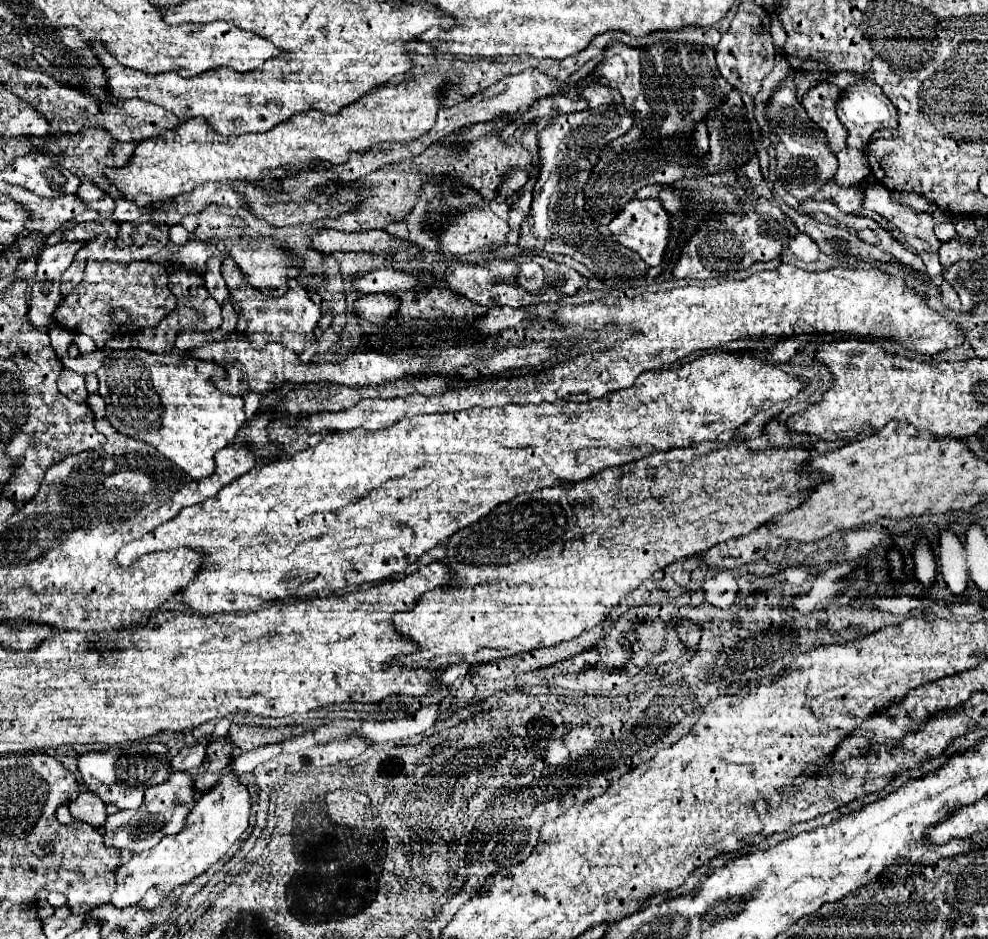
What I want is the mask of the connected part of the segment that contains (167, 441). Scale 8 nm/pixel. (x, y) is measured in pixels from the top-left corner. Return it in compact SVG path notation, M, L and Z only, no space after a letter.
M142 349L114 351L96 371L100 381L100 395L106 401L106 419L120 433L154 445L166 459L176 463L192 479L202 479L214 473L214 453L232 445L238 429L246 421L244 401L216 389L212 377L224 377L224 367L212 361L200 361L178 353L150 353Z

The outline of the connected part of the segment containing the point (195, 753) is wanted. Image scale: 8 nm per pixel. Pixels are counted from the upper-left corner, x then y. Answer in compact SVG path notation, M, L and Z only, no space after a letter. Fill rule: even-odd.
M192 745L192 747L180 749L170 759L170 767L174 771L194 771L204 761L204 753L206 753L206 747L204 745Z

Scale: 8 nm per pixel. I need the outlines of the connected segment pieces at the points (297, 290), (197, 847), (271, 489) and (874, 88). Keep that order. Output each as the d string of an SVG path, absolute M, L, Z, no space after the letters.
M224 259L222 277L228 285L232 305L238 313L236 331L240 337L246 337L254 349L264 349L264 345L268 345L268 343L280 343L296 353L302 353L308 345L314 343L314 329L316 329L316 323L320 321L322 313L310 301L306 289L302 289L298 285L298 281L288 281L288 285L290 285L288 295L276 299L276 297L266 297L266 295L262 295L262 291L246 285L242 273L238 271L238 267L232 259Z
M226 773L220 783L204 793L196 807L188 813L184 829L178 835L162 837L162 841L130 861L118 865L116 869L116 891L112 895L112 905L118 909L138 905L150 887L158 887L162 895L174 891L176 887L188 883L190 879L202 875L212 863L216 863L246 831L250 819L250 797L244 785L238 783L234 773Z
M750 351L736 353L706 353L698 357L692 363L686 363L680 369L660 369L660 371L646 371L642 373L636 383L630 389L620 389L614 393L608 393L602 399L592 399L588 403L574 403L574 401L556 401L556 403L540 403L540 405L506 405L506 407L492 407L492 409L480 409L474 407L470 411L460 413L444 413L444 415L416 415L412 419L402 419L396 425L380 431L366 431L366 429L354 429L346 433L328 433L316 447L310 447L306 451L298 451L294 455L280 457L272 461L266 467L254 469L230 485L222 487L222 491L204 503L184 507L174 519L168 523L158 525L152 533L144 535L142 539L136 539L128 545L124 545L118 553L118 563L122 567L128 567L138 557L152 553L152 551L170 551L178 547L188 547L198 553L202 553L202 569L198 571L196 579L180 593L176 595L176 601L190 605L196 613L210 615L210 613L222 613L222 611L250 611L250 609L264 609L274 603L290 603L296 599L307 597L314 591L358 591L364 587L364 583L380 583L384 577L390 577L394 573L402 573L410 563L414 563L422 553L428 549L444 543L454 535L458 529L468 527L470 523L478 521L480 517L488 515L498 505L514 499L520 493L532 493L542 487L554 487L560 483L576 483L582 479L592 477L594 473L606 469L606 467L618 467L630 461L638 461L642 457L648 457L654 451L670 451L676 447L694 447L702 441L714 441L724 431L736 431L740 425L750 421L756 413L762 409L770 409L778 401L786 401L790 397L796 397L804 387L808 385L808 379L802 375L786 373L770 363L764 363L762 359L754 357Z
M864 79L862 83L846 89L844 97L837 103L836 112L842 125L848 129L848 145L856 147L856 149L864 149L864 145L870 141L874 131L898 127L896 107L888 101L888 97L882 93L882 89L876 83L872 83L870 79Z

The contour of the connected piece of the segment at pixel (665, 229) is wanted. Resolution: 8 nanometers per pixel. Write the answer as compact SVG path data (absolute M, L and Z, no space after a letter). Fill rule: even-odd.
M634 199L622 209L622 213L618 213L618 217L614 217L614 221L608 225L608 229L612 231L612 237L616 241L620 241L628 249L636 251L646 265L656 267L656 265L660 265L664 249L668 245L670 215L664 211L664 207L660 205L658 199L648 199L648 201Z

